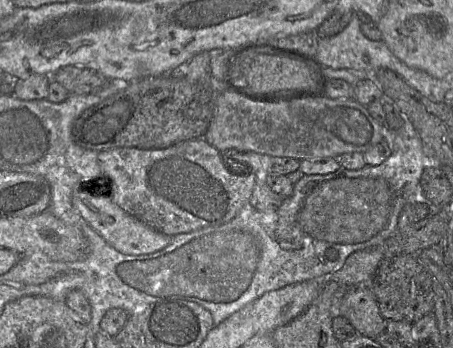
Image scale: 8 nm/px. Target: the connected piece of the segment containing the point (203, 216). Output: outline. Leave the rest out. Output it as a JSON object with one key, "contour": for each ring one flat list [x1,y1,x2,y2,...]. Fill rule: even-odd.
{"contour":[[203,138,186,140,163,149,117,148,104,150,103,152,98,152,98,162,102,172,102,179,96,181,94,185,95,191,101,193,102,190,103,196,109,196,110,199,125,212,137,218,152,229,167,236,176,236,178,234,190,233,205,227,219,226,228,223,237,215,239,210,246,203,250,203,250,197,257,181,256,174,249,169,239,171,245,172,245,174,232,174,229,172,223,163,221,153,216,148,209,145]]}

